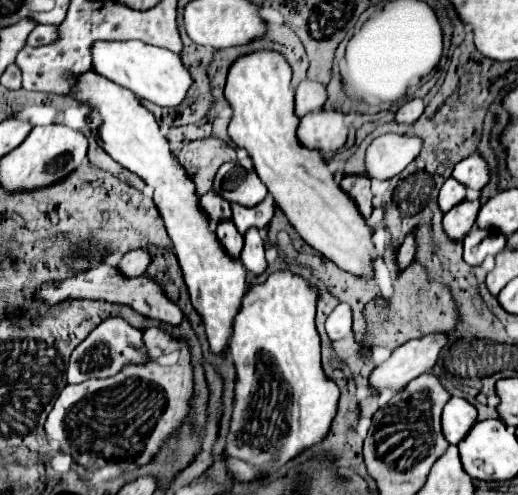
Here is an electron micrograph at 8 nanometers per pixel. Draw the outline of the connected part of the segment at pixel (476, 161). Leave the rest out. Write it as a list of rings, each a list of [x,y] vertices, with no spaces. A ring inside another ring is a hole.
[[[474,151],[468,159],[460,161],[460,163],[454,167],[452,177],[458,179],[460,183],[468,185],[468,189],[480,191],[480,189],[486,187],[488,181],[490,181],[490,169],[488,169],[486,159],[484,159],[478,151]]]

